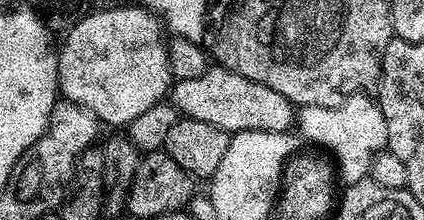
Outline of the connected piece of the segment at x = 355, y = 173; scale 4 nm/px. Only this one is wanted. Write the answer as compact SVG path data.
M367 94L350 97L340 107L301 107L298 111L299 134L328 152L338 164L345 184L369 178L372 162L388 146L386 121L375 98Z

